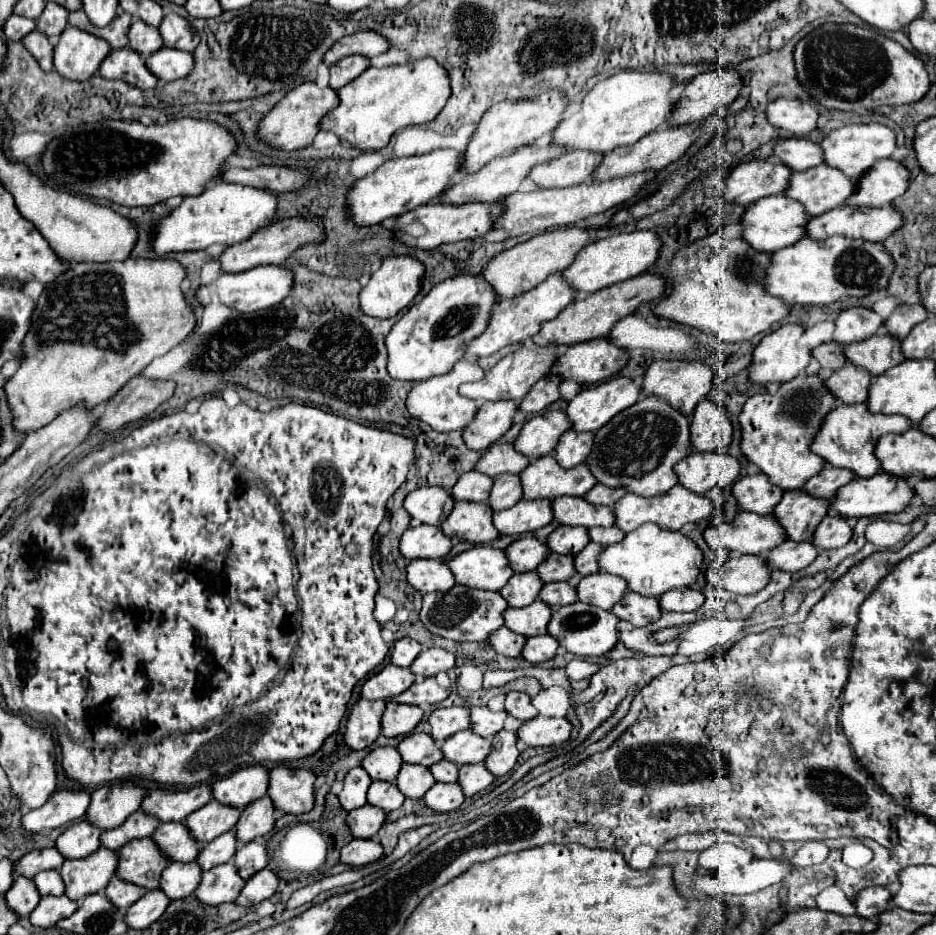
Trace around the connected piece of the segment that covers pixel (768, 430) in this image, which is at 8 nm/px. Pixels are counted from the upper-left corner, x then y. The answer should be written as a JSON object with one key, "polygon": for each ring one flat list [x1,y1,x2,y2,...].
{"polygon":[[800,373,798,377,794,377,794,381,780,385,774,393,758,393,754,397,750,397,744,407,742,413,738,417,742,433,740,433,740,451,744,453,744,457,754,463,764,475,768,475,768,479,782,487,782,489,800,489,810,477,818,475,820,469,824,467,822,457,810,453,810,441,814,439,814,433,818,433,826,413,832,409,834,405,834,397,830,397,830,393,826,393,824,381,818,375,804,375]]}

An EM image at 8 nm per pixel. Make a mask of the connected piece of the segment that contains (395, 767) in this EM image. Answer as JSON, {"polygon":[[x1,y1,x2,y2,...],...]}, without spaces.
{"polygon":[[376,747,362,759,362,769,370,775,372,781,396,781,396,775,402,767,402,759,394,747]]}

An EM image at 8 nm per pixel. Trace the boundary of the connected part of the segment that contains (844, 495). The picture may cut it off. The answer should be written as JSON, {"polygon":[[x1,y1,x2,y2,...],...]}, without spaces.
{"polygon":[[876,473,870,479,858,477,858,479,852,479,848,485,840,487,830,507,834,507,834,511,840,517,860,519,860,517,876,517,876,515,886,515,886,513,900,513,906,509,912,497,914,497,914,489,908,485,906,479,898,479,888,473]]}

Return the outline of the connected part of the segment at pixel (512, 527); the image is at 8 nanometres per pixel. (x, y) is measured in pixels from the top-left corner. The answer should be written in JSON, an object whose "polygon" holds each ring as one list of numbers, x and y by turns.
{"polygon":[[518,501,514,507,494,513,494,527,500,535,522,535,546,527,552,521,550,501]]}

